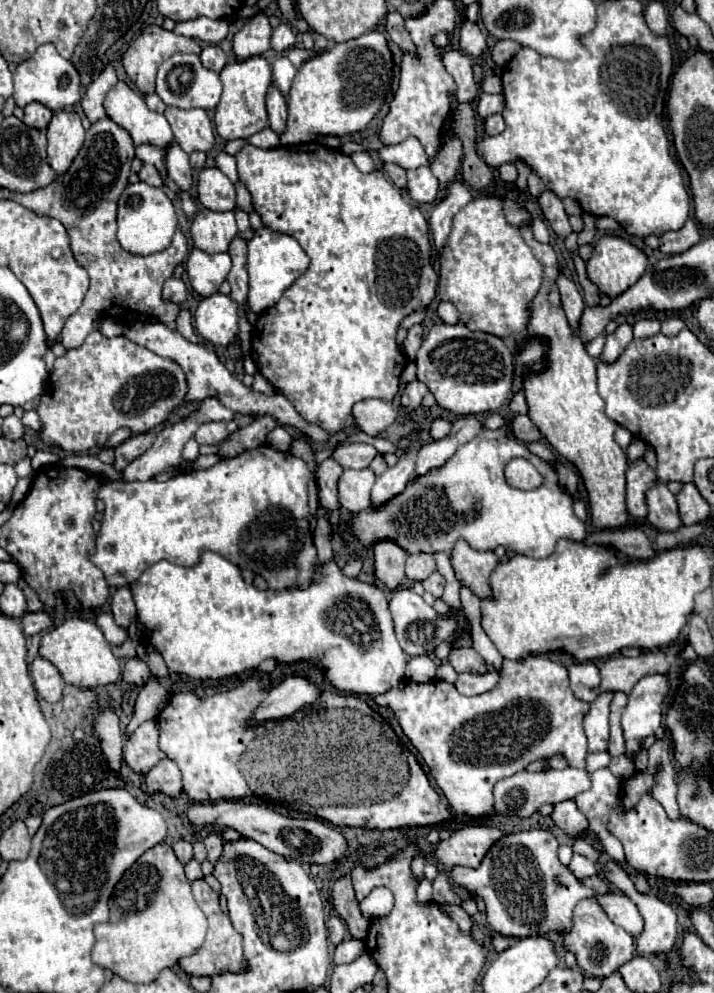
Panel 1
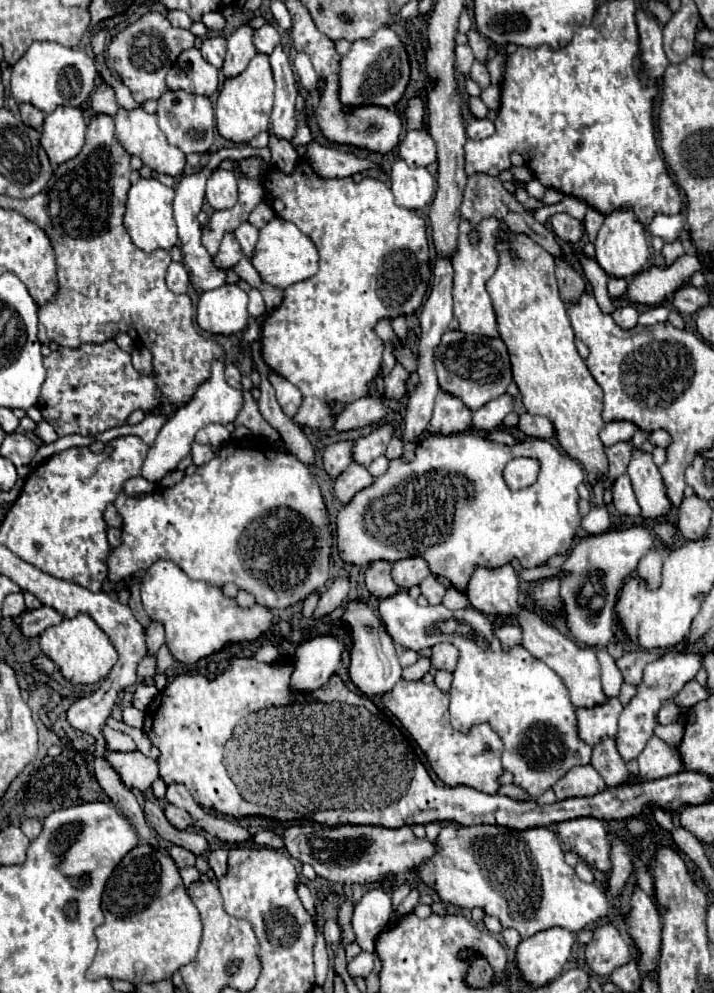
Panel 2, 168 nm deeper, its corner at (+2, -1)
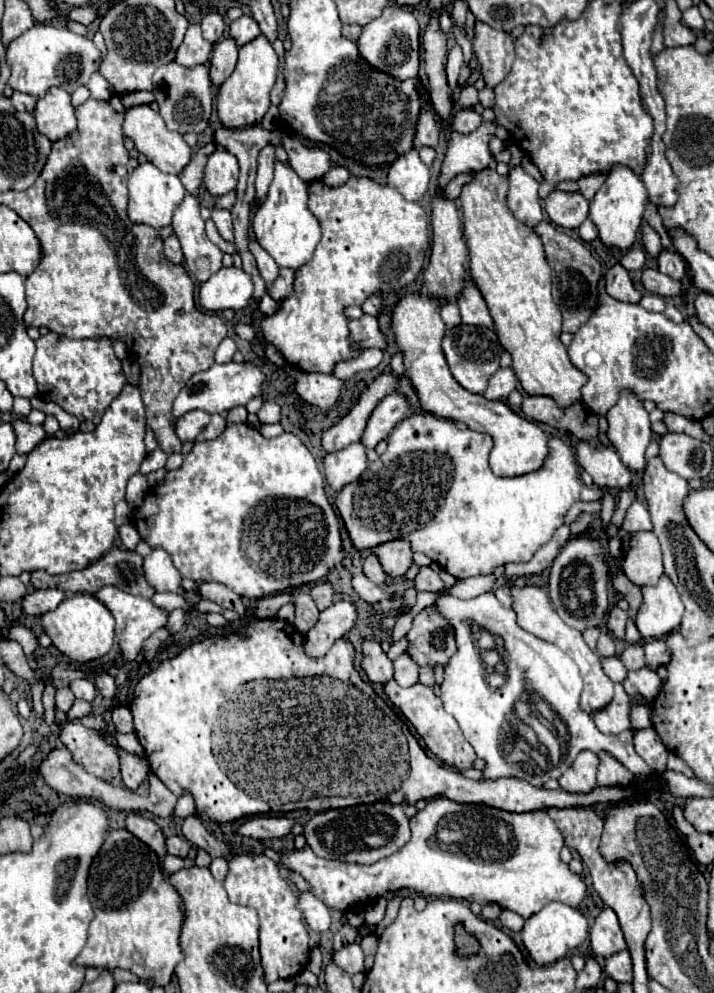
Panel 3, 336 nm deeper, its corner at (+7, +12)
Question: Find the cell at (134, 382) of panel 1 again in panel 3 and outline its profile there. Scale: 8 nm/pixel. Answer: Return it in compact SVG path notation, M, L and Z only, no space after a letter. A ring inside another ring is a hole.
M47 332L35 340L37 352L33 356L33 376L39 384L39 398L57 402L63 410L77 416L81 422L91 420L99 424L111 400L125 386L121 362L113 354L109 338L101 340L71 340L67 336Z

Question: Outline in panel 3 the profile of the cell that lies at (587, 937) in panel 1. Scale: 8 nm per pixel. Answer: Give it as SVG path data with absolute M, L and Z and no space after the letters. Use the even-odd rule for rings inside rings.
M603 908L591 926L591 948L597 956L609 958L627 948L617 914L611 908Z

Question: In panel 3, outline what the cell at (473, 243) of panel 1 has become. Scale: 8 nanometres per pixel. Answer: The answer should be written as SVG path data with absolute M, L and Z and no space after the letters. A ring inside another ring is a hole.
M467 278L467 288L459 296L457 304L461 308L461 318L465 324L473 324L473 326L493 330L493 320L491 320L491 314L487 310L487 304L485 304L481 292L471 282L471 278Z

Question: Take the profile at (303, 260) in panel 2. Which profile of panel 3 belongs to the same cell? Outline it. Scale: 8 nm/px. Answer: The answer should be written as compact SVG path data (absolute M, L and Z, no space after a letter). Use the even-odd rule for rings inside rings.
M275 162L275 178L271 182L267 200L257 208L253 218L253 230L257 242L273 256L273 260L281 268L301 268L313 256L315 246L321 240L321 226L319 220L307 208L309 200L309 182L301 180L289 164Z

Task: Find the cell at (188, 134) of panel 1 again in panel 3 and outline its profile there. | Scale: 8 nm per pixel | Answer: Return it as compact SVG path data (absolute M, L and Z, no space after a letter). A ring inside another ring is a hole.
M169 62L155 70L153 86L155 86L153 94L159 104L159 114L163 116L169 130L175 130L181 134L185 134L185 132L199 134L205 130L211 110L213 110L213 92L211 92L207 66L201 64L201 66L187 68L177 62Z

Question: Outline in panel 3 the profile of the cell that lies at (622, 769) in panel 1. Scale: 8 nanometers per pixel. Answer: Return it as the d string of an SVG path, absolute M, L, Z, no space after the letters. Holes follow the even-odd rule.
M583 750L573 762L573 766L559 778L559 784L565 792L587 794L595 788L597 768L599 768L599 756L589 750Z

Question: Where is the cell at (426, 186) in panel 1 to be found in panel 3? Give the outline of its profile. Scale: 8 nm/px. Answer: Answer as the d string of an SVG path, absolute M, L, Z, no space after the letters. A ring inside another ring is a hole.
M411 150L409 154L397 158L391 168L389 168L389 176L387 182L389 186L397 188L407 200L417 202L429 186L429 168L421 162L417 150Z

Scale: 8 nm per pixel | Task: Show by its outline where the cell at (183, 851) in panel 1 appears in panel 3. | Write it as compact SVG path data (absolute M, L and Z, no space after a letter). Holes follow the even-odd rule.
M171 836L171 838L167 838L167 852L173 854L173 856L185 858L187 852L189 852L189 848L191 848L191 844L189 844L185 838L181 838L181 836Z

